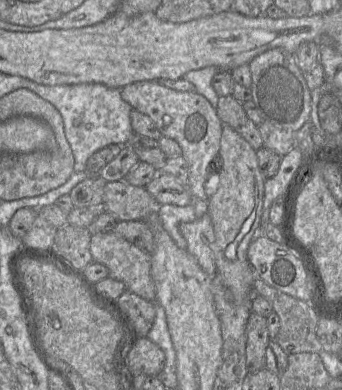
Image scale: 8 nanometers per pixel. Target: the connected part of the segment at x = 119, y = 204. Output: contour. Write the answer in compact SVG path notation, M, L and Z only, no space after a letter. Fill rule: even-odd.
M123 180L107 182L103 194L103 210L117 221L143 220L152 211L158 211L159 205L144 187L128 184Z

